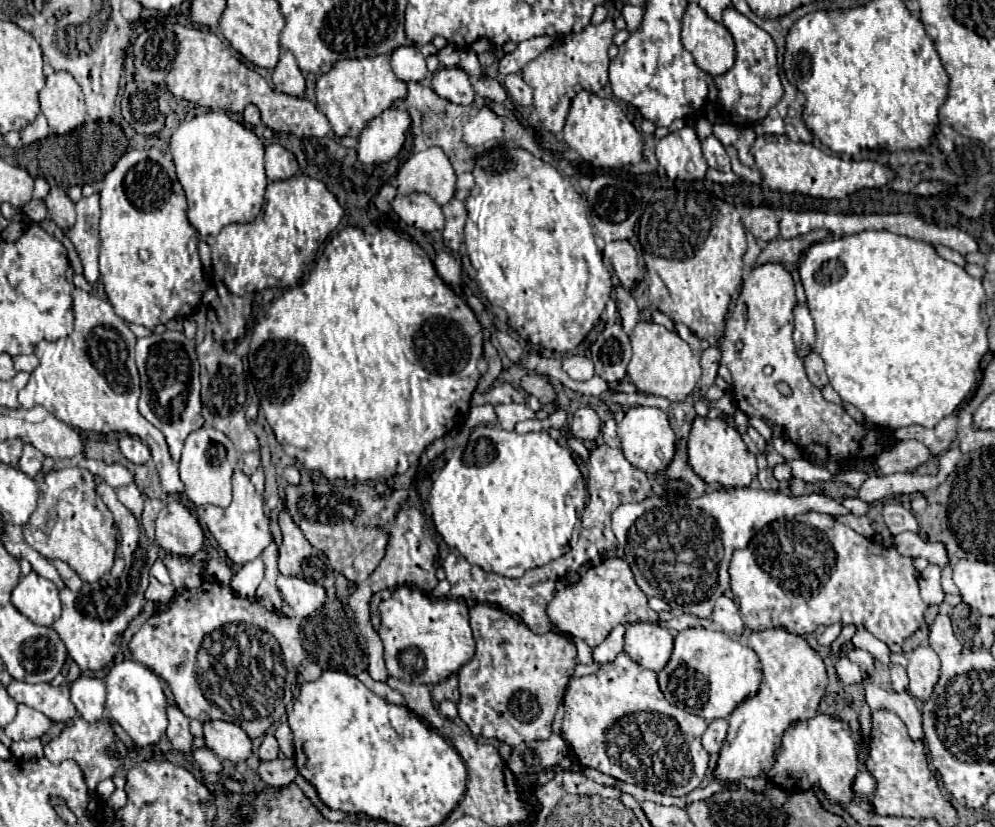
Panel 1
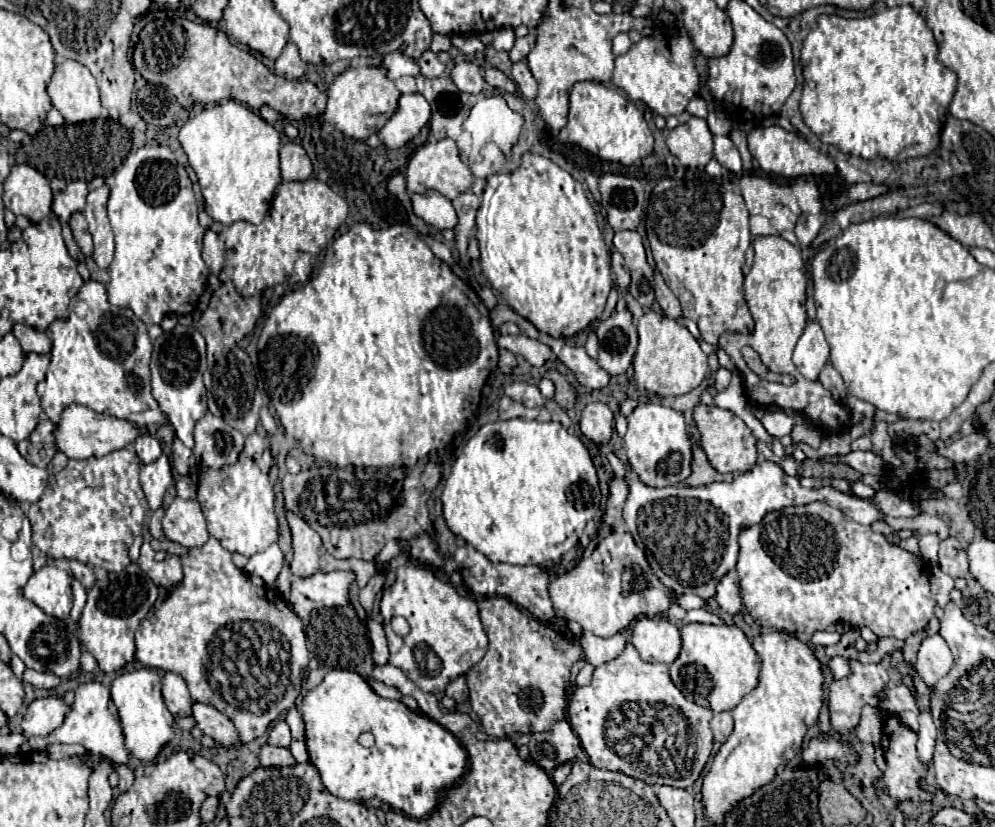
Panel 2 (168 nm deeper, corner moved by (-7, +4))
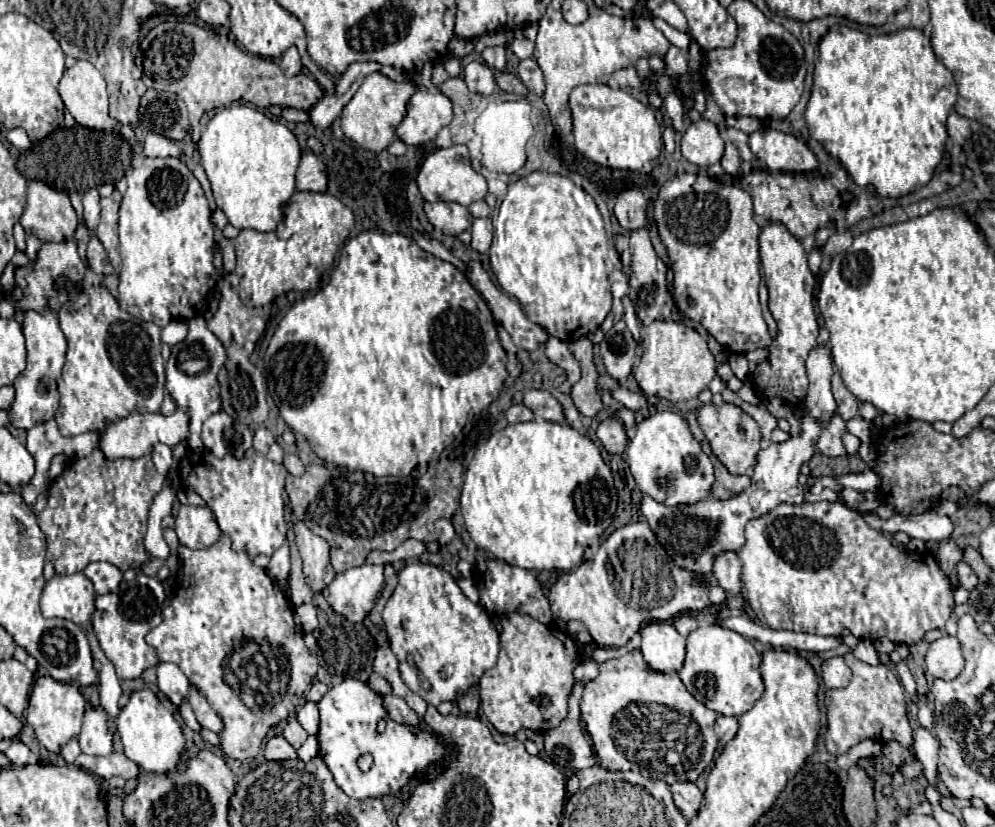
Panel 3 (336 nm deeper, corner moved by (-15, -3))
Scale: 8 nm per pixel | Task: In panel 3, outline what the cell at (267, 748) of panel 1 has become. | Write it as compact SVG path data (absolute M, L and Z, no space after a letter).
M290 718L288 720L288 724L286 724L286 728L284 728L284 732L282 732L282 736L294 746L294 748L300 748L302 744L304 744L304 740L306 740L306 730L300 726L300 722L296 720L296 718Z

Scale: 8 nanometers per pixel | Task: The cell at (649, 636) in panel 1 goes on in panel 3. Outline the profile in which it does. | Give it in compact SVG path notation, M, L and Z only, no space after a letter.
M652 622L642 628L640 652L656 672L678 672L684 664L686 638L670 622Z

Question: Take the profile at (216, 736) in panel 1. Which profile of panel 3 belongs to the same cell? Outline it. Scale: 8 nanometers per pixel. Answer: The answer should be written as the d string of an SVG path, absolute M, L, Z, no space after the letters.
M190 686L190 692L188 692L188 702L200 722L202 728L208 728L212 732L220 732L222 730L222 720L218 718L218 714L210 708L208 700L200 694L200 690L196 686Z

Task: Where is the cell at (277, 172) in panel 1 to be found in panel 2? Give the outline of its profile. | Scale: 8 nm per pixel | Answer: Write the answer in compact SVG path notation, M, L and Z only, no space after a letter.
M288 141L280 149L280 171L284 181L304 181L312 175L312 163L302 145Z

